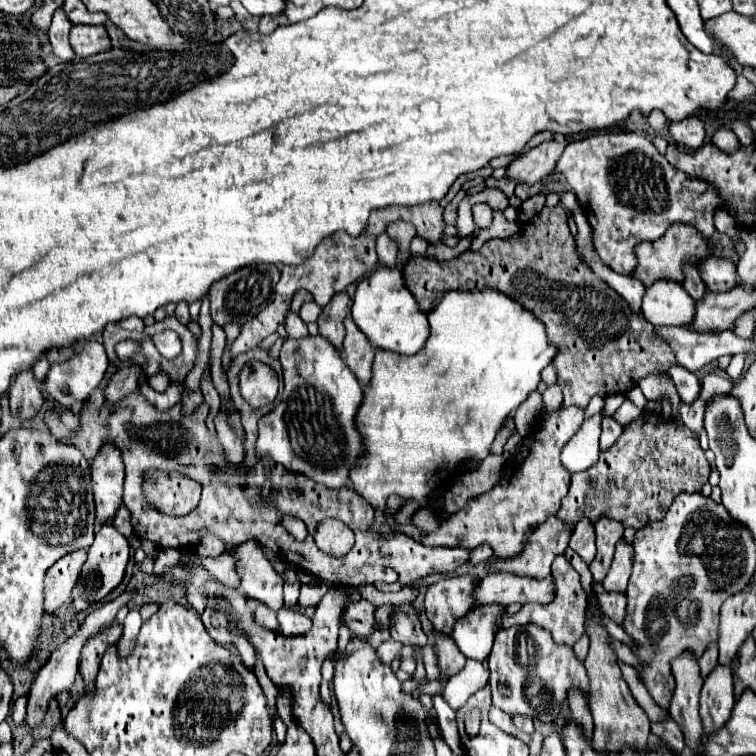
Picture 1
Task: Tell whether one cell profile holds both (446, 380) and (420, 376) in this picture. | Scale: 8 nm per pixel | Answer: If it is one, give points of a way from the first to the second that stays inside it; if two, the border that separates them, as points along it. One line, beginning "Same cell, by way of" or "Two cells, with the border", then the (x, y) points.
Same cell, by way of (433, 378)

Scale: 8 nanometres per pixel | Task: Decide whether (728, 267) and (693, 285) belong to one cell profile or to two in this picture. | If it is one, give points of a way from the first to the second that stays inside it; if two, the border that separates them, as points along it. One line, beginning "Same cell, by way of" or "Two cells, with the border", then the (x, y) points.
Two cells, with the border (701, 263), (699, 265), (700, 276), (702, 277), (703, 283), (705, 284), (705, 287), (707, 288), (708, 292)

